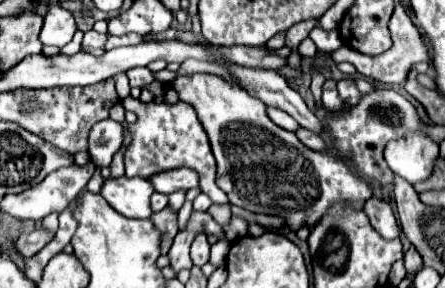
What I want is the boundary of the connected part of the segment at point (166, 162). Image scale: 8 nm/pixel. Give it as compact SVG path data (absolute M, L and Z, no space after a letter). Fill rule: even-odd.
M129 95L127 100L123 100L123 106L125 110L137 114L137 122L129 124L131 142L125 150L125 176L149 178L155 172L185 166L199 174L201 192L209 196L213 204L229 202L227 194L217 186L217 165L211 152L211 144L191 104L165 104L154 101L143 103Z

